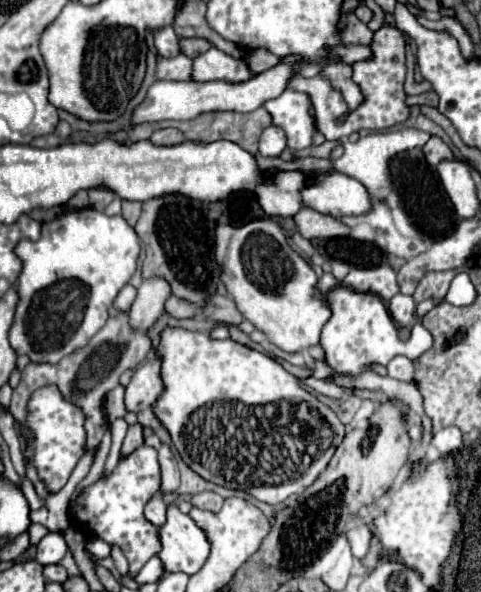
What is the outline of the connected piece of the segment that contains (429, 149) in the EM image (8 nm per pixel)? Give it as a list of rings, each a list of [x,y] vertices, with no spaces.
[[[432,136],[424,146],[422,146],[422,152],[424,152],[424,158],[426,158],[426,162],[434,168],[440,160],[444,160],[444,158],[450,158],[450,160],[454,160],[454,156],[452,156],[452,152],[450,152],[450,148],[438,138],[438,136]]]

